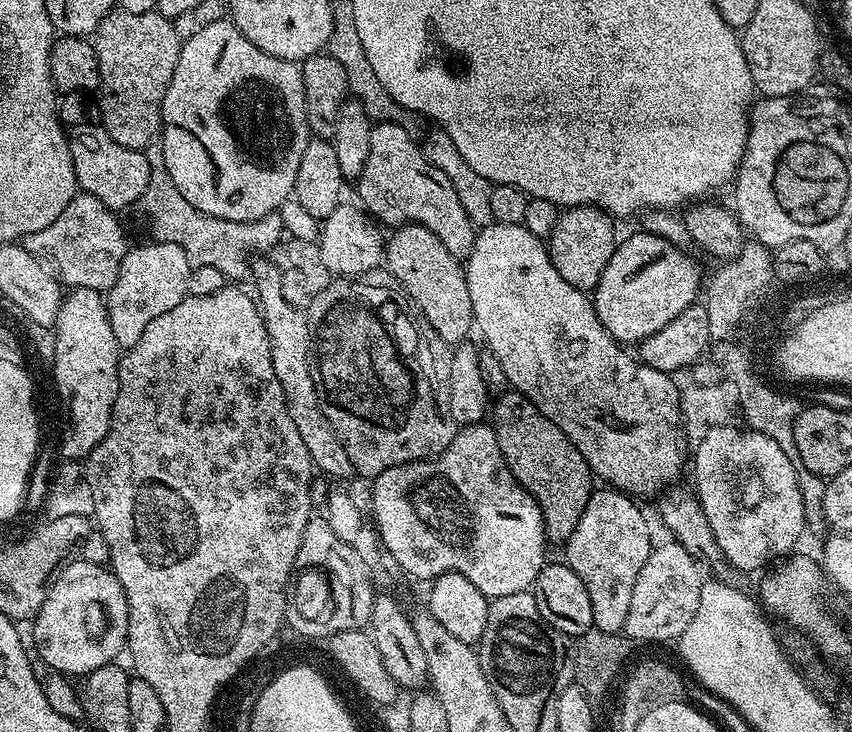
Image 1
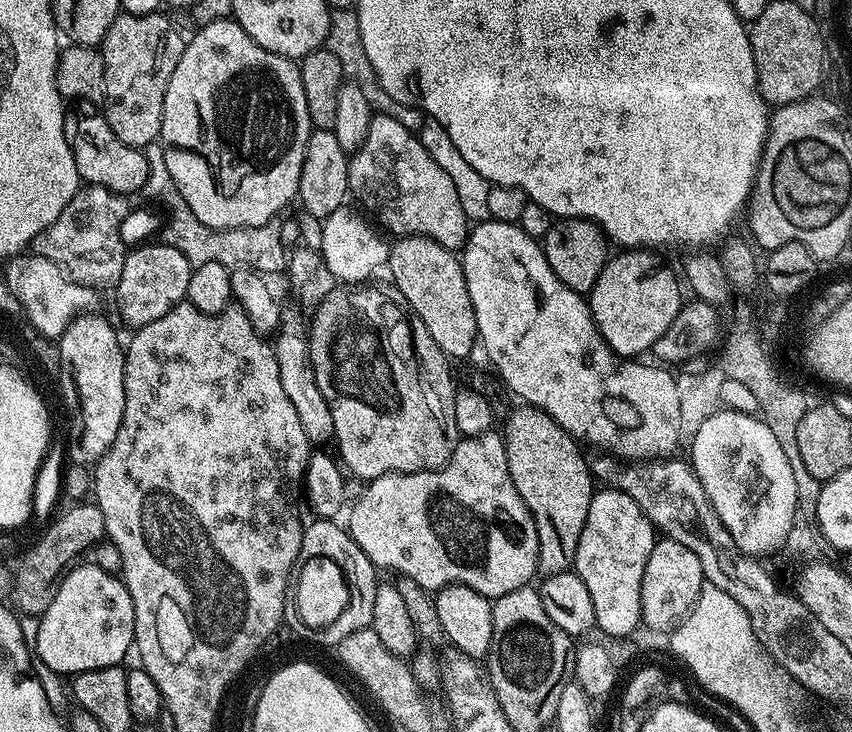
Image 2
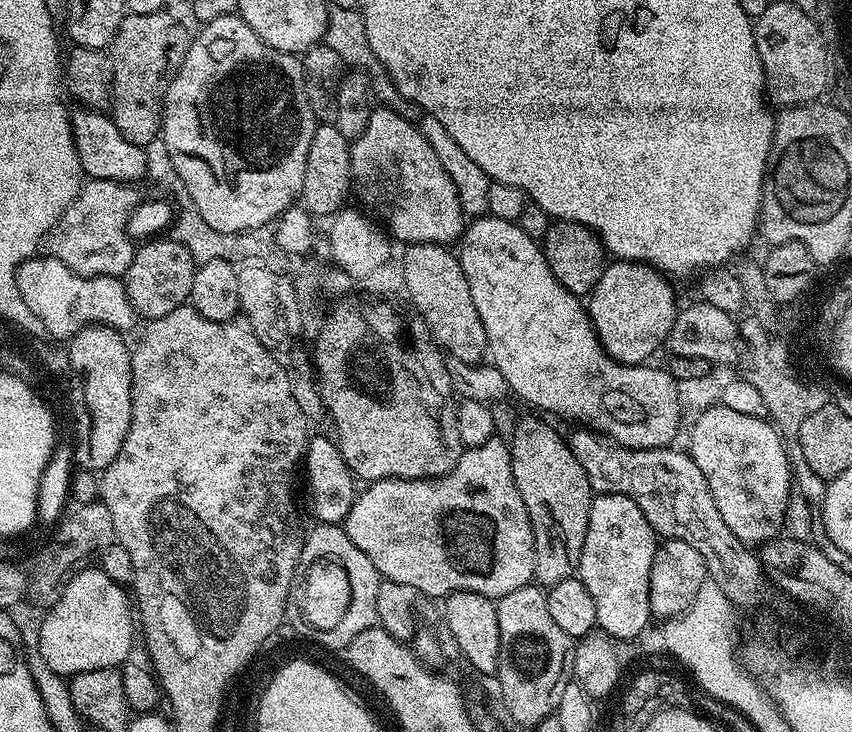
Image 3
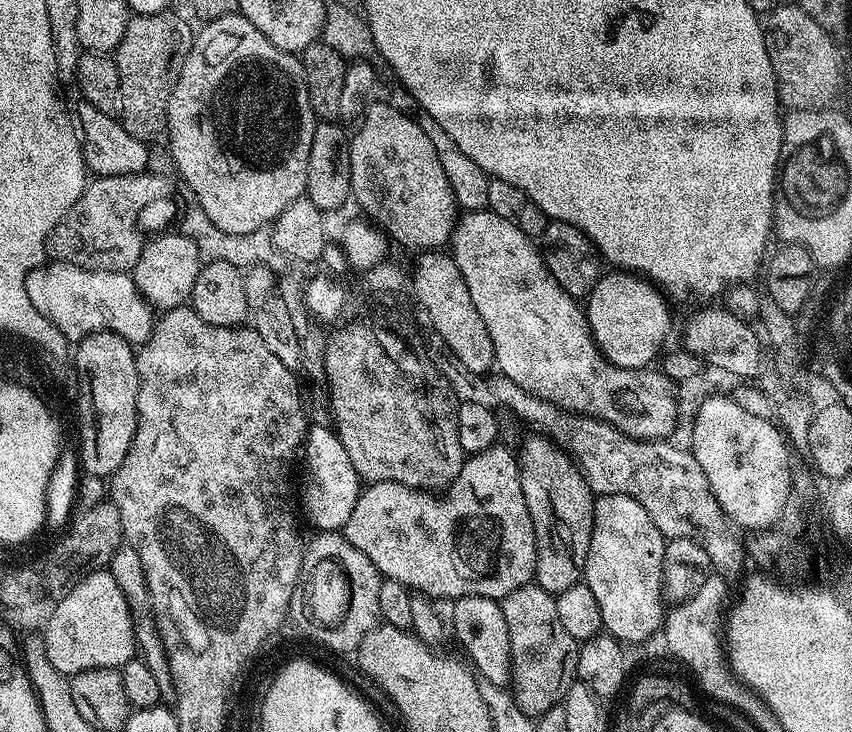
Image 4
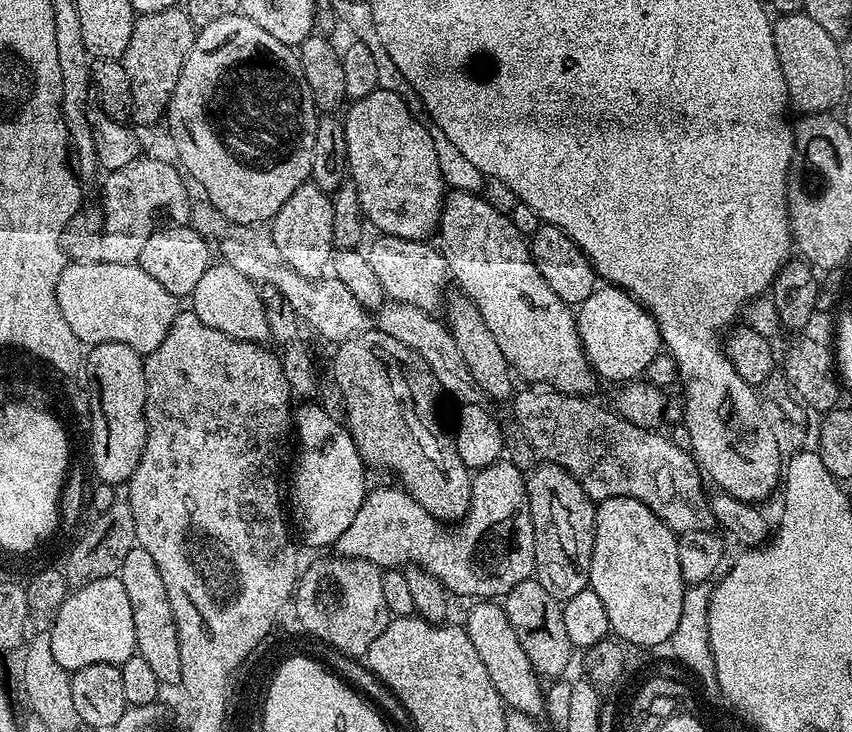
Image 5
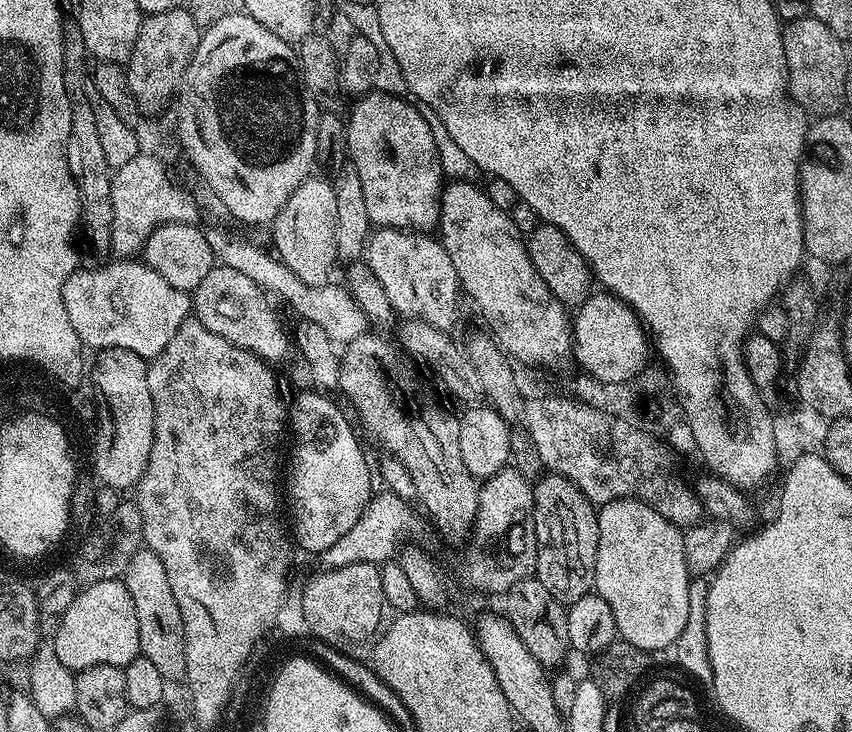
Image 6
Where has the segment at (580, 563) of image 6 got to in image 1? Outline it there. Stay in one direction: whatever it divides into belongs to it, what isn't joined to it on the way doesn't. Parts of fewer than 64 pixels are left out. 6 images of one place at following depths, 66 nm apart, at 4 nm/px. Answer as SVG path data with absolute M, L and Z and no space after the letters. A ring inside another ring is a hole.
M509 390L503 396L497 396L490 412L491 427L496 429L498 446L514 474L514 478L523 488L536 497L544 519L544 534L549 545L567 544L586 502L594 491L594 477L586 458L578 454L574 442L550 422L521 392Z

